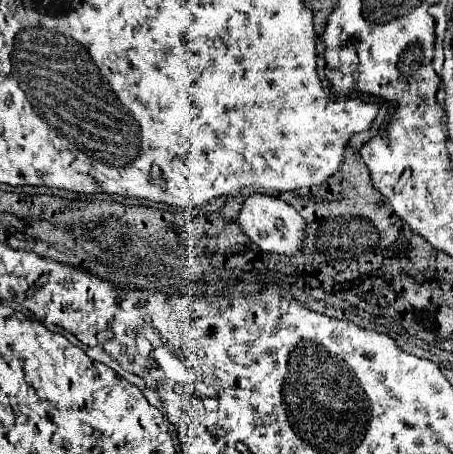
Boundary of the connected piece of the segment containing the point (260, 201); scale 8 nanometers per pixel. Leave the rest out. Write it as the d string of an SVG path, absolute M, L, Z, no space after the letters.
M251 194L243 200L243 206L239 210L239 226L241 232L247 234L261 250L275 252L275 254L295 254L301 250L303 240L303 218L297 214L297 210L289 204L285 204L279 198L267 196L267 194Z

